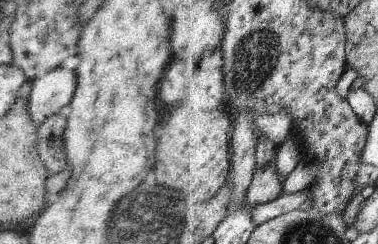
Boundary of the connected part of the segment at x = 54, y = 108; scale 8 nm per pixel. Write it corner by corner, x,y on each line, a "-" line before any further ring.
61,67
33,81
28,111
37,129
51,116
60,113
72,101
76,91
75,71

